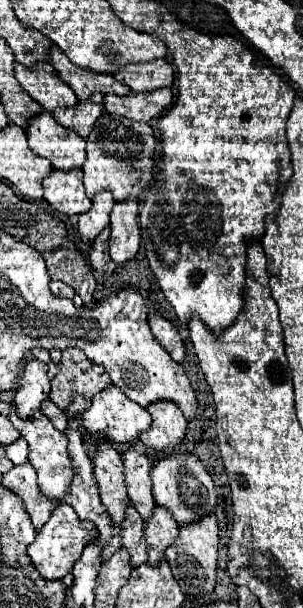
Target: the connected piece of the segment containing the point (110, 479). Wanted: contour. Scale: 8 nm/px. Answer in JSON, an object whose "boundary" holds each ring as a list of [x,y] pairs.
{"boundary":[[[100,444],[94,456],[94,478],[98,480],[98,492],[106,510],[110,512],[116,526],[122,526],[126,520],[126,510],[130,498],[124,482],[124,464],[122,456],[110,444]]]}

